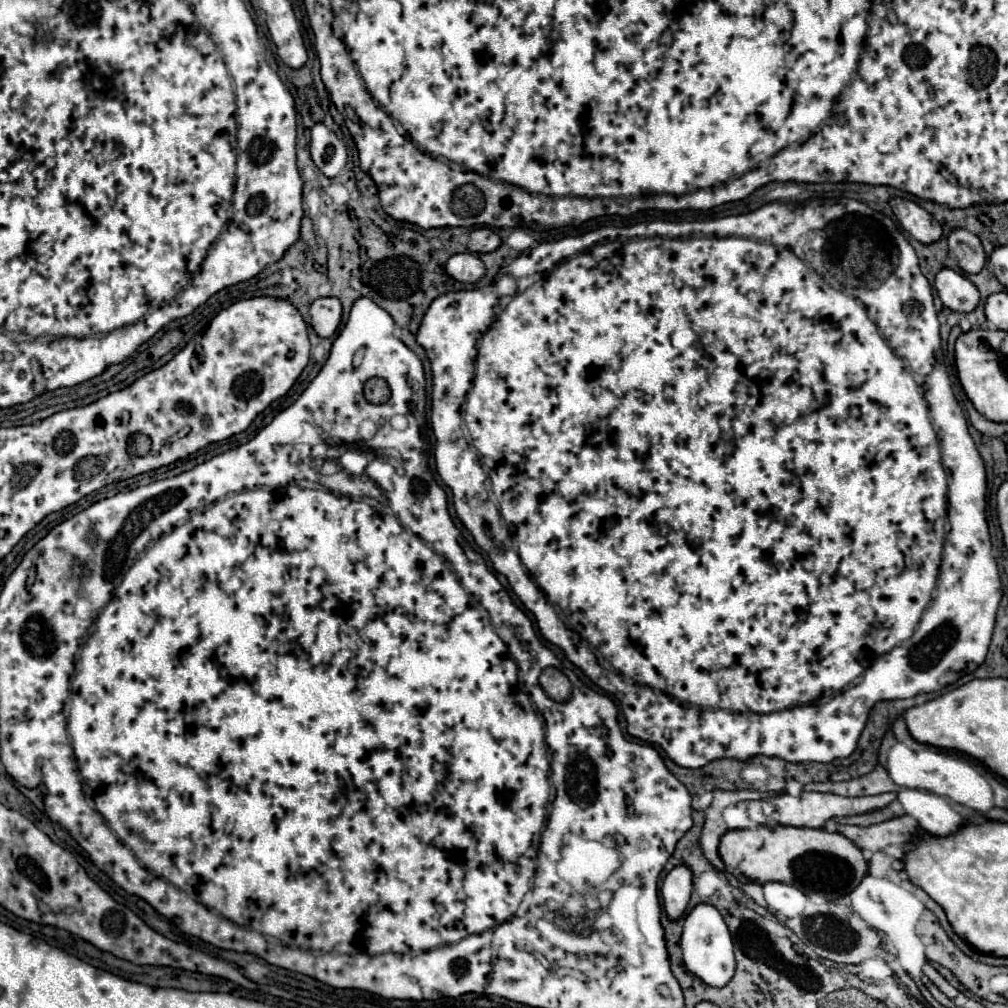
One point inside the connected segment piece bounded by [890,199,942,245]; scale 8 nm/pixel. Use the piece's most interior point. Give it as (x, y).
(922, 226)

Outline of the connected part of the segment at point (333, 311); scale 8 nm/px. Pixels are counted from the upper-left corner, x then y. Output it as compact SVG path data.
M322 297L310 305L312 329L320 337L332 337L342 319L342 305L336 297Z

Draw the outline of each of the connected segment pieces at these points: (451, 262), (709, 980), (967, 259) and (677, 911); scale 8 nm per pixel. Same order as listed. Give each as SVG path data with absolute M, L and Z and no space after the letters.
M456 253L448 259L446 273L460 283L476 283L484 277L486 267L474 253Z
M700 903L688 913L688 917L684 921L680 947L682 947L682 955L684 955L684 965L696 977L700 977L706 985L724 987L732 979L734 969L736 969L734 951L732 951L732 937L730 937L730 931L716 907Z
M954 229L948 237L948 247L950 257L956 259L958 267L968 275L980 273L986 265L986 253L980 239L966 229Z
M684 865L674 867L662 881L662 889L660 889L664 911L666 911L668 919L678 921L684 915L688 901L690 901L690 893L692 893L690 869Z

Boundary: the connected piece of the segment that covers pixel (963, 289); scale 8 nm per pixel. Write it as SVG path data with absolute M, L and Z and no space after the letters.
M946 267L936 275L934 287L936 287L942 303L948 309L958 311L958 313L974 311L980 301L980 293L978 293L976 285L966 275L960 275Z

